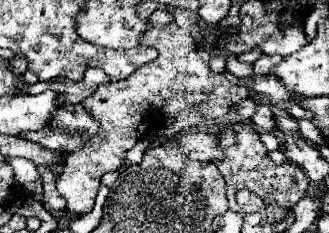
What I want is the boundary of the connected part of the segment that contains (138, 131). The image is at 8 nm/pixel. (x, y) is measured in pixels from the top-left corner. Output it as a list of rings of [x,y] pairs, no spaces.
[[[176,23],[162,25],[148,29],[140,43],[147,47],[154,47],[158,51],[158,59],[140,67],[130,79],[116,81],[116,83],[104,83],[96,93],[84,99],[86,111],[98,121],[100,133],[86,141],[82,149],[74,151],[66,159],[64,173],[58,177],[58,191],[68,201],[68,209],[74,213],[90,213],[96,201],[96,193],[100,189],[102,175],[108,171],[114,171],[124,161],[124,153],[136,145],[136,141],[148,137],[152,131],[164,127],[164,103],[176,95],[176,93],[196,93],[202,91],[206,97],[200,105],[192,105],[196,111],[202,113],[204,119],[216,121],[224,117],[232,107],[238,105],[238,101],[246,99],[250,95],[248,87],[232,85],[228,79],[220,73],[214,73],[206,61],[202,61],[196,55],[196,43],[194,39],[182,31]]]

